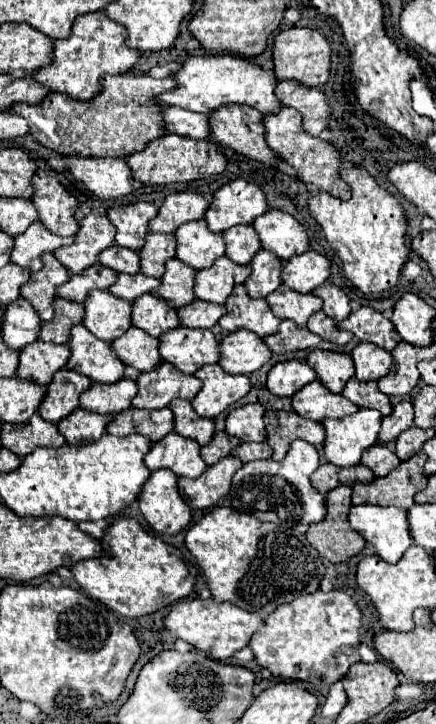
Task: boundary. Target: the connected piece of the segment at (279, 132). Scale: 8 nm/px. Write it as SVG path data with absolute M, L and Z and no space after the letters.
M283 106L277 114L263 116L263 126L265 126L267 146L299 174L299 180L303 180L305 184L313 184L321 192L327 192L331 196L337 196L337 198L343 198L343 200L349 198L349 194L351 194L349 186L337 176L339 166L341 166L341 158L339 158L337 150L321 138L309 136L301 128L301 114L297 110Z

